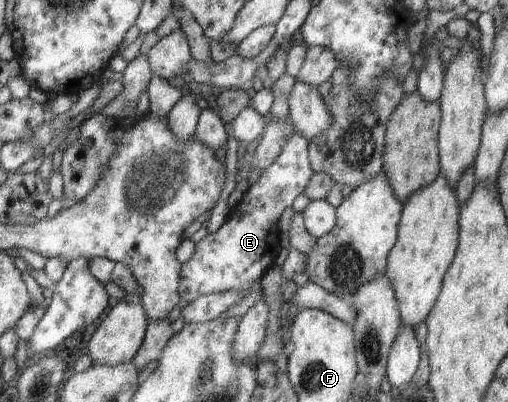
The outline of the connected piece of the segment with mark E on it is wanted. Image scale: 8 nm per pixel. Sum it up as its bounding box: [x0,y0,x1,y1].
[179,132,314,302]

